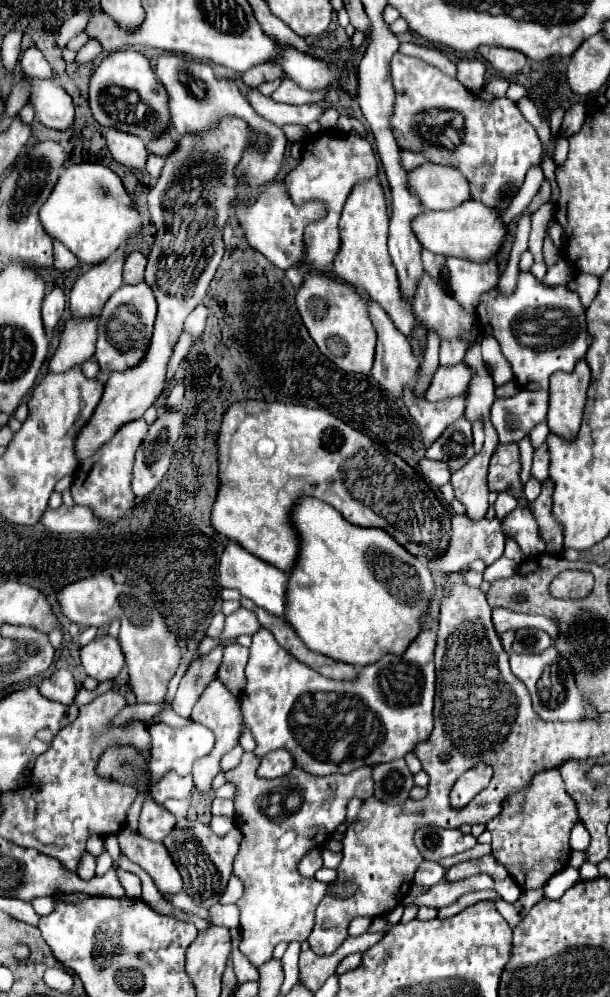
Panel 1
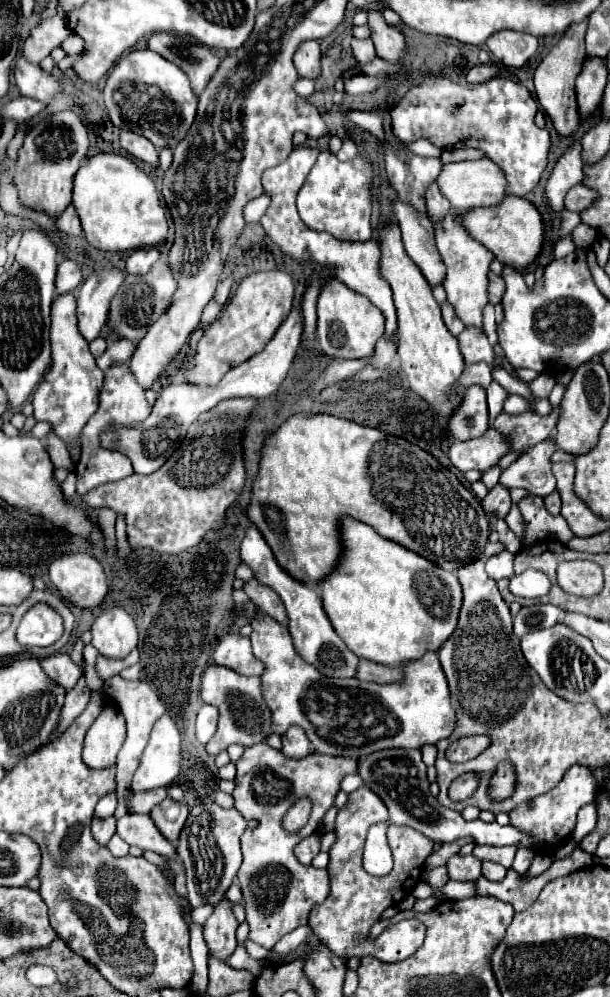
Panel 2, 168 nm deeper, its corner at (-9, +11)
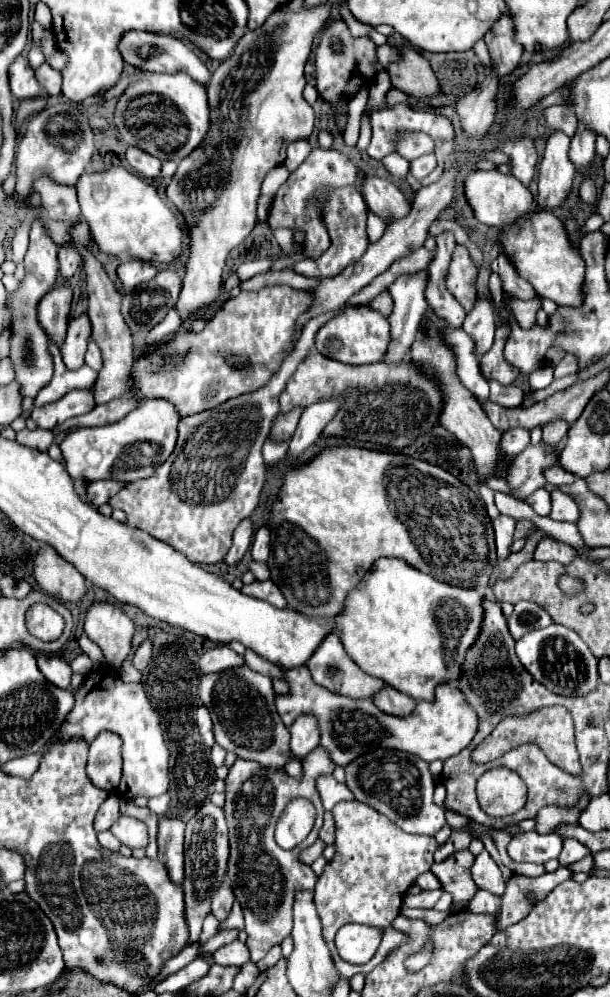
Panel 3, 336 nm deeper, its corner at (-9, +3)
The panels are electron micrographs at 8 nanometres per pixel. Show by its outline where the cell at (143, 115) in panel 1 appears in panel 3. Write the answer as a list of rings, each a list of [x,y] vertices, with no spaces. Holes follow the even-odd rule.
[[[146,73],[120,97],[114,123],[126,145],[138,147],[160,161],[180,161],[204,141],[206,129],[210,129],[206,85],[186,73]]]

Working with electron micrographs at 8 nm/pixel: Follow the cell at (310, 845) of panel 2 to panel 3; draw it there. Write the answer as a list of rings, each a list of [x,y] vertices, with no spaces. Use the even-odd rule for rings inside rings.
[[[318,839],[314,845],[306,847],[306,849],[300,853],[300,859],[302,859],[306,865],[312,865],[312,861],[314,861],[314,859],[322,857],[322,849],[324,849],[324,847],[326,847],[326,843],[324,843],[322,839]]]

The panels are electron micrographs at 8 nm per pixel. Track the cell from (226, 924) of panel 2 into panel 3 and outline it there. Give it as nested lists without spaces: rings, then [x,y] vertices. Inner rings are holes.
[[[222,883],[222,885],[216,889],[214,897],[212,897],[212,913],[214,913],[214,917],[216,917],[218,921],[226,919],[226,915],[230,913],[232,903],[234,903],[234,893],[232,893],[232,889],[230,889],[228,883]]]

